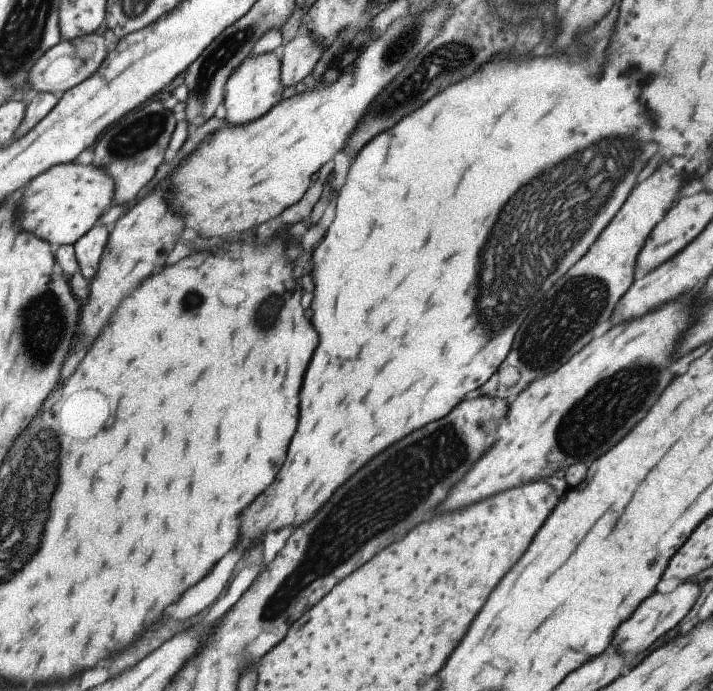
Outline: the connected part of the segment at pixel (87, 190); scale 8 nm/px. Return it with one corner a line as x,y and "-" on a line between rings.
77,162
57,164
28,182
14,200
19,200
21,228
35,232
35,236
53,244
54,249
72,245
93,228
103,212
113,205
114,182
105,170
91,163
87,166

